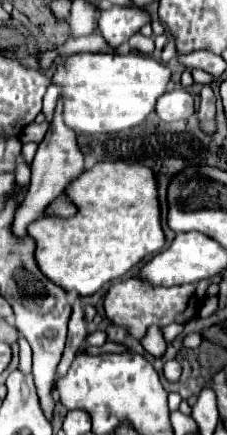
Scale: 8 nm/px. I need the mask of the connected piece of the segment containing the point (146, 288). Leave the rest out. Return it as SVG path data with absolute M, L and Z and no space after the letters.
M123 279L123 281L117 281L109 287L107 291L107 297L105 297L105 315L109 317L109 321L113 325L119 325L119 327L125 327L129 335L133 335L135 339L143 339L147 329L151 325L169 325L169 323L185 323L185 309L187 309L187 303L191 297L183 297L183 293L179 293L179 287L151 287L149 283L143 283L143 281L137 281L137 279Z

